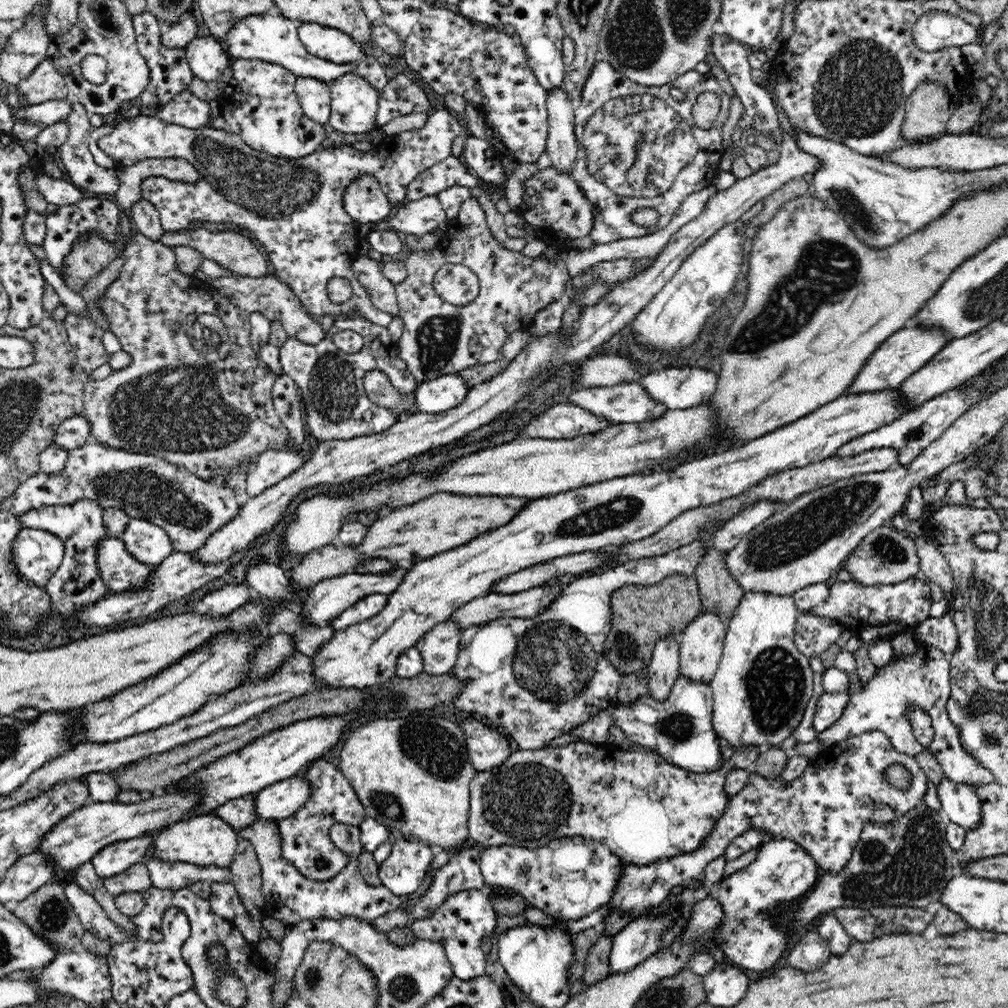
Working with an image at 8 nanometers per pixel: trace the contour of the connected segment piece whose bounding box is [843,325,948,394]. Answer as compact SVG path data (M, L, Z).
M908 325L880 344L843 394L862 394L899 387L903 380L928 365L940 350L944 350L943 346L947 342L946 333L940 331L940 328L922 329Z

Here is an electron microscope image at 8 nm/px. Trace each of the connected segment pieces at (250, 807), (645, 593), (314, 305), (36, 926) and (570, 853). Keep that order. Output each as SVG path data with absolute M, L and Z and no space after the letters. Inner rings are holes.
M250 794L250 796L228 800L226 804L216 808L214 814L225 820L235 832L239 833L241 828L246 828L257 821L256 798L256 794Z
M676 574L648 586L630 585L612 592L611 628L605 642L611 665L624 674L644 670L651 662L656 642L676 635L702 612L702 599L695 576Z
M441 108L427 118L420 130L407 130L400 134L387 136L378 146L369 151L360 151L350 144L341 146L326 145L312 154L297 159L275 157L248 146L229 130L210 126L189 129L185 126L164 122L151 112L134 114L131 119L117 122L113 131L99 142L101 149L114 159L116 166L134 166L137 162L151 158L185 158L200 171L200 182L185 183L160 176L145 178L141 184L142 199L151 202L161 216L161 225L165 232L180 232L194 229L198 222L216 222L216 224L236 224L252 232L252 238L264 247L269 262L272 262L274 276L289 285L294 295L302 302L302 307L317 319L323 315L334 318L360 316L372 324L388 327L394 316L378 311L370 301L368 291L356 278L352 262L361 256L361 247L365 239L358 233L359 223L344 209L344 192L348 184L371 174L383 187L384 194L392 204L406 200L409 184L423 170L442 162L452 155L452 141L464 132L461 118L449 110ZM336 280L346 280L354 290L352 302L335 304L327 295L329 285Z
M58 881L40 886L28 898L18 902L13 914L22 920L34 934L38 934L40 938L55 946L55 950L59 950L60 953L72 950L76 944L81 943L80 940L84 936L85 928L68 902L64 886L62 887Z
M565 837L536 849L490 846L482 849L479 867L487 886L508 887L557 922L576 922L607 906L622 878L624 864L608 846L583 837Z

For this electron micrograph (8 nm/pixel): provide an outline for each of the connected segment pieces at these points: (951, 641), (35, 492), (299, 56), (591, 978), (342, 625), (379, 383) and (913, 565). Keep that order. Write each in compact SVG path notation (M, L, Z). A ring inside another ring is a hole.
M950 613L938 618L928 617L916 628L912 628L911 633L924 645L928 644L940 649L946 658L956 652L958 631Z
M89 440L68 453L60 474L38 474L25 480L10 496L15 514L26 514L44 506L69 505L80 499L92 499L105 509L122 509L132 519L144 519L159 526L171 538L173 550L192 553L208 538L240 514L243 498L231 488L205 481L187 468L149 454L118 450Z
M266 11L264 15L252 14L242 18L228 30L224 37L218 38L218 41L222 43L232 60L243 58L272 62L291 70L297 77L315 78L327 84L348 72L355 72L356 62L341 65L308 53L299 39L297 28L292 19L281 16L276 11Z
M599 935L598 940L589 948L581 976L585 986L596 984L610 975L609 954L613 943L612 936Z
M369 594L350 608L343 610L342 614L331 620L330 625L334 631L341 631L346 629L347 626L367 621L376 616L387 605L387 602L387 594Z
M372 370L366 373L363 378L363 387L371 402L376 403L376 406L391 410L393 414L397 414L400 418L419 412L414 391L406 394L400 393L392 385L390 377L383 371Z
M885 524L868 533L856 550L849 554L846 570L850 572L854 581L864 586L892 585L917 578L921 573L918 546L913 536Z

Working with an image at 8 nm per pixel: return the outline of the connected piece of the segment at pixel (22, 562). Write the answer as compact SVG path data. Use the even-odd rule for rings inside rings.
M22 527L12 542L12 553L21 577L44 587L60 568L65 546L55 534Z

